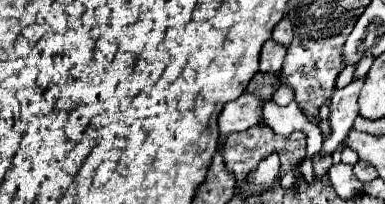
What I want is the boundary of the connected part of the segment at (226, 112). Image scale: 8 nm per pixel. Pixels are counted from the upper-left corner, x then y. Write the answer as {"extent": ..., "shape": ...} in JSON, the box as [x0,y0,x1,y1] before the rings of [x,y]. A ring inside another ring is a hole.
{"extent":[219,94,263,138],"shape":[[[241,94],[237,100],[227,102],[219,114],[219,136],[227,138],[233,132],[243,132],[261,122],[263,100],[253,94]]]}

